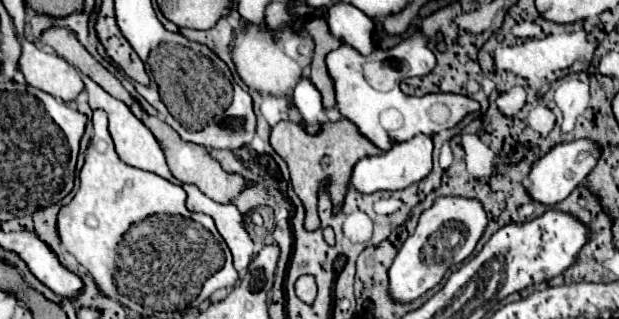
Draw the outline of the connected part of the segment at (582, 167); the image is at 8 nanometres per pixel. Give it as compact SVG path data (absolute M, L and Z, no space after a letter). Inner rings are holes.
M580 138L580 140L572 140L572 142L564 142L564 144L554 146L546 156L542 156L532 166L532 172L530 172L532 184L528 186L528 194L546 206L552 206L552 204L564 200L566 196L570 196L570 192L578 184L582 184L586 180L586 176L596 166L600 154L602 154L600 146L590 138Z

